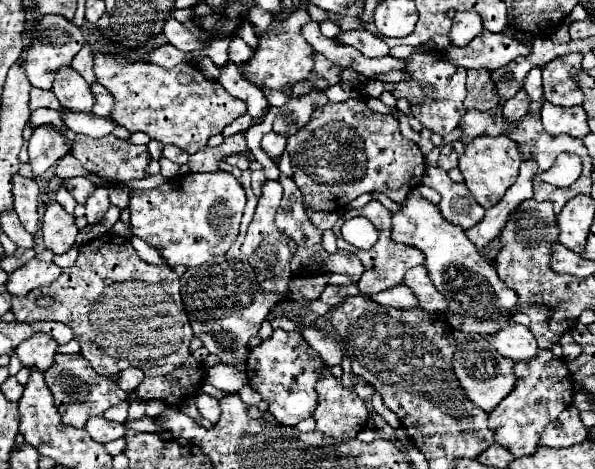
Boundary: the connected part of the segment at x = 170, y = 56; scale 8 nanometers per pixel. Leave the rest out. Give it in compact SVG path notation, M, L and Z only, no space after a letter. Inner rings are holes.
M166 44L158 50L154 50L150 54L150 62L162 66L162 68L172 68L176 64L182 64L182 62L190 62L192 60L192 54L190 52L182 52L178 48L174 48L172 44Z

